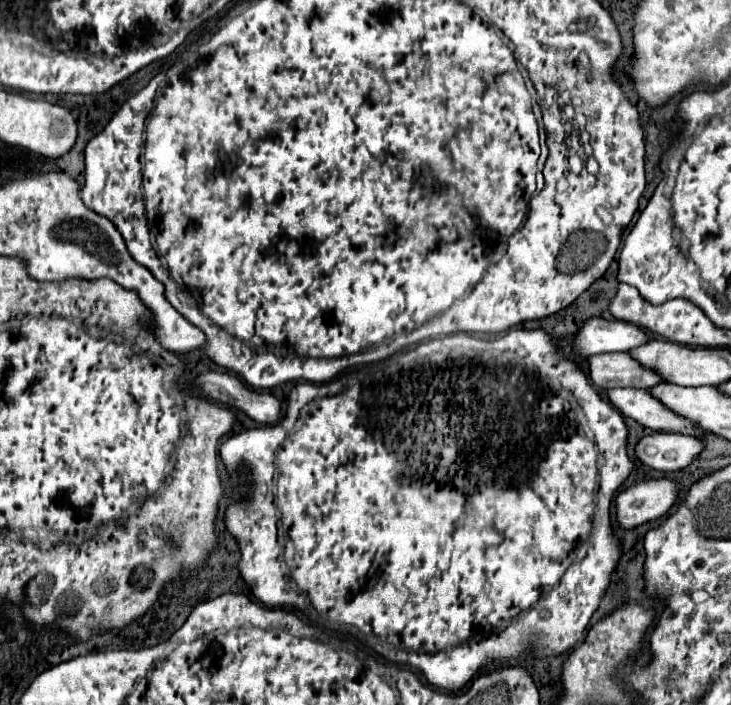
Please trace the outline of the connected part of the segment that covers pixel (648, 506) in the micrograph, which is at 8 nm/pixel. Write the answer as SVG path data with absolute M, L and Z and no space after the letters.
M652 478L630 486L616 496L616 514L622 528L662 518L678 498L678 484L670 478Z

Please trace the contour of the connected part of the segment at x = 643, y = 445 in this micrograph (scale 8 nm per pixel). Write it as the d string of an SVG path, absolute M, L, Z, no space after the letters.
M670 432L644 436L636 446L638 458L646 466L660 472L676 472L688 468L696 458L700 458L702 450L704 442L700 442L698 438Z

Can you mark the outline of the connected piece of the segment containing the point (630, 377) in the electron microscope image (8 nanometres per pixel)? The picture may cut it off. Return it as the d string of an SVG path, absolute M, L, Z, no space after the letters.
M598 354L598 356L588 358L588 366L590 366L592 382L604 390L612 390L612 388L644 388L644 390L650 390L650 388L664 382L658 372L642 366L630 354Z

